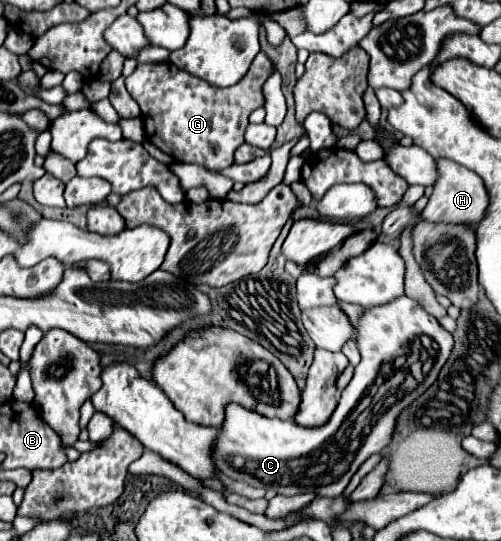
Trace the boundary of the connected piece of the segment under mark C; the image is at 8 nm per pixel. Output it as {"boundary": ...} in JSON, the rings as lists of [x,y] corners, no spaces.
{"boundary":[[[406,294],[396,298],[394,302],[364,310],[364,314],[358,318],[356,332],[358,332],[356,342],[362,360],[354,368],[354,378],[342,392],[342,398],[328,424],[320,428],[302,428],[292,420],[266,418],[242,406],[230,404],[226,408],[218,438],[212,446],[214,468],[232,480],[246,482],[248,486],[254,488],[276,490],[278,494],[284,496],[300,492],[316,492],[320,496],[340,496],[346,490],[350,478],[360,468],[360,464],[366,462],[372,454],[378,454],[392,440],[400,410],[404,410],[412,400],[416,400],[438,378],[440,368],[446,364],[450,350],[454,348],[452,334],[446,332],[440,326],[440,322],[420,306],[416,298],[410,298]]]}

